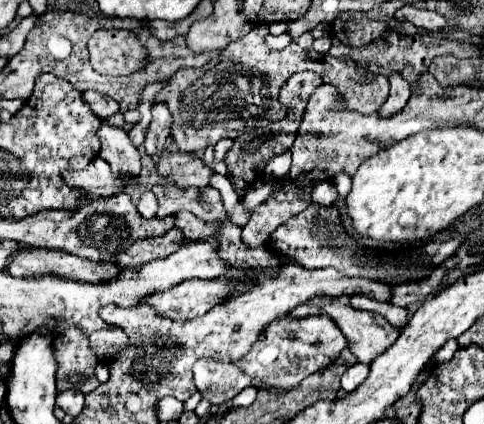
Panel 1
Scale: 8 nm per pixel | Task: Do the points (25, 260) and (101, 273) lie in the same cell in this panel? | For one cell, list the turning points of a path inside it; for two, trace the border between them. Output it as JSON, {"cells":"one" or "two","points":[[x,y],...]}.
{"cells":"one","points":[[64,262]]}

